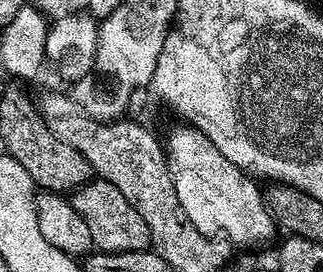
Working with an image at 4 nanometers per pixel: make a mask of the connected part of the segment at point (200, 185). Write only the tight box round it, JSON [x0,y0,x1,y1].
[163,124,275,247]

